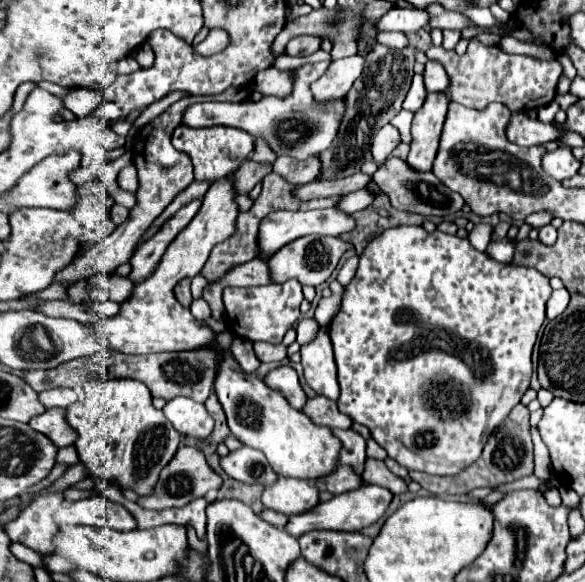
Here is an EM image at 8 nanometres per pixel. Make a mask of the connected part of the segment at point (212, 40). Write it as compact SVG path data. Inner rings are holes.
M217 28L217 30L211 30L209 36L207 36L203 42L195 44L193 50L195 50L195 54L199 54L199 56L213 56L213 54L221 52L221 50L227 46L227 42L229 42L227 32Z

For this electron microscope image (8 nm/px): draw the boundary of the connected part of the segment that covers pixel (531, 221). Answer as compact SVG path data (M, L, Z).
M535 212L535 214L529 214L529 216L525 218L525 224L529 224L529 226L535 228L535 230L543 228L543 226L549 224L549 222L551 222L551 216L549 216L547 212Z

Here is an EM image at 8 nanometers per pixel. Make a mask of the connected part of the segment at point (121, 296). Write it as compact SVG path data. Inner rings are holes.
M111 276L111 300L117 304L123 304L133 294L133 284L121 276Z

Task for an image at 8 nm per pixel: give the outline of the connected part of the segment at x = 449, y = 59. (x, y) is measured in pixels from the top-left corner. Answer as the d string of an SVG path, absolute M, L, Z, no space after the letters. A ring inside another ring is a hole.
M471 42L465 56L457 56L455 52L445 52L443 48L429 48L427 56L445 66L445 72L451 78L451 100L481 110L491 102L505 104L511 112L527 112L539 110L548 105L557 94L557 80L563 72L557 60L535 60L531 56L513 56L503 52L499 46L483 46L479 42Z

